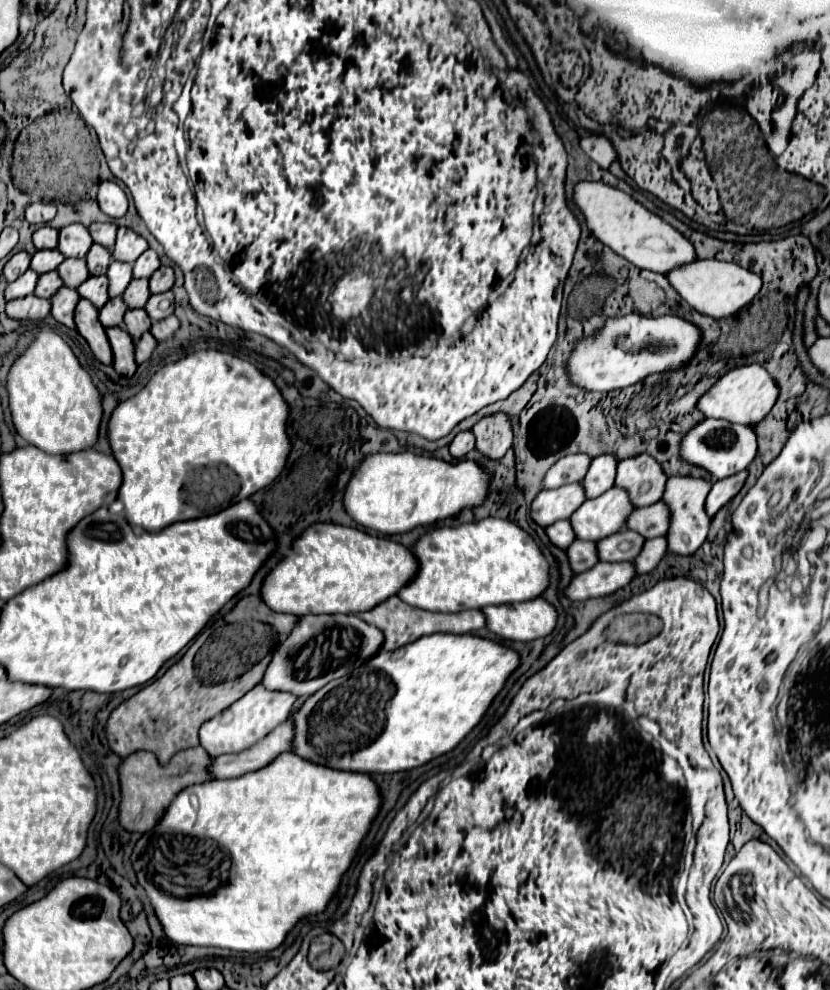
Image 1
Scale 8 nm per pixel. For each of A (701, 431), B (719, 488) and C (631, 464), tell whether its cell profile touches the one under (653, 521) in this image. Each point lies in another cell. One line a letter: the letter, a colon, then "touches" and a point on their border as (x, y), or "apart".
A: apart
B: apart
C: touches (649, 504)

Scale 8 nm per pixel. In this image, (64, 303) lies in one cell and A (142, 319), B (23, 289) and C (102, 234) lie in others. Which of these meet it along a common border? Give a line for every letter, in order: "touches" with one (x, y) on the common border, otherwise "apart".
A: apart
B: apart
C: apart

